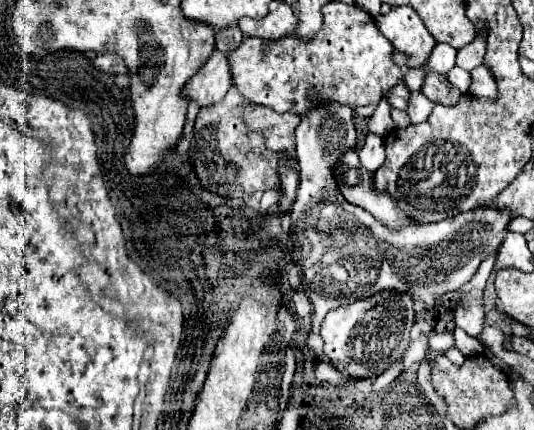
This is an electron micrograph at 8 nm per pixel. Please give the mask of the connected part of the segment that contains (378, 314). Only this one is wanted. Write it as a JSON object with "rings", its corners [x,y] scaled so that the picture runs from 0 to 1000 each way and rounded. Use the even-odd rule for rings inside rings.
{"rings":[[[715,677],[697,691],[685,691],[678,700],[663,700],[648,714],[625,719],[625,751],[629,770],[663,770],[663,784],[637,784],[625,798],[625,835],[618,835],[625,849],[648,849],[648,840],[667,844],[689,844],[700,877],[719,867],[734,844],[742,844],[764,793],[764,770],[775,747],[775,719],[772,695],[764,686],[745,686],[738,677]]]}

